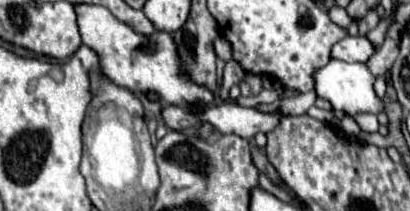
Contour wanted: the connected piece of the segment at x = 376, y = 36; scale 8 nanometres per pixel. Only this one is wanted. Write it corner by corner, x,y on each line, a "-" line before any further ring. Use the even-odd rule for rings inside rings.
388,19
388,21
380,21
380,25
378,25
376,29
372,29
372,31
366,35
376,47
382,45
382,41
384,41
384,33
386,33
386,27
388,27
390,21
392,21
392,19

